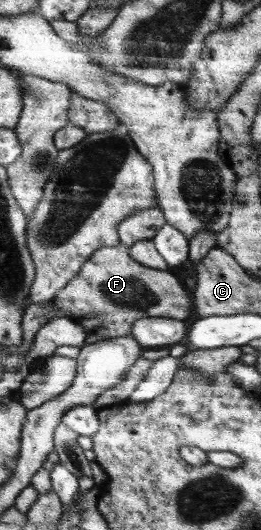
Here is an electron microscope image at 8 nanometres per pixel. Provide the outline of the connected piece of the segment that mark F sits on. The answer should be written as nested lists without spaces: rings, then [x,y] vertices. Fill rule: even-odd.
[[[126,244],[97,250],[68,285],[53,297],[58,310],[70,311],[68,319],[82,327],[86,337],[97,335],[98,341],[122,338],[130,334],[132,324],[144,317],[162,317],[184,321],[190,317],[190,299],[184,295],[180,281],[168,271],[150,269],[130,255]]]

